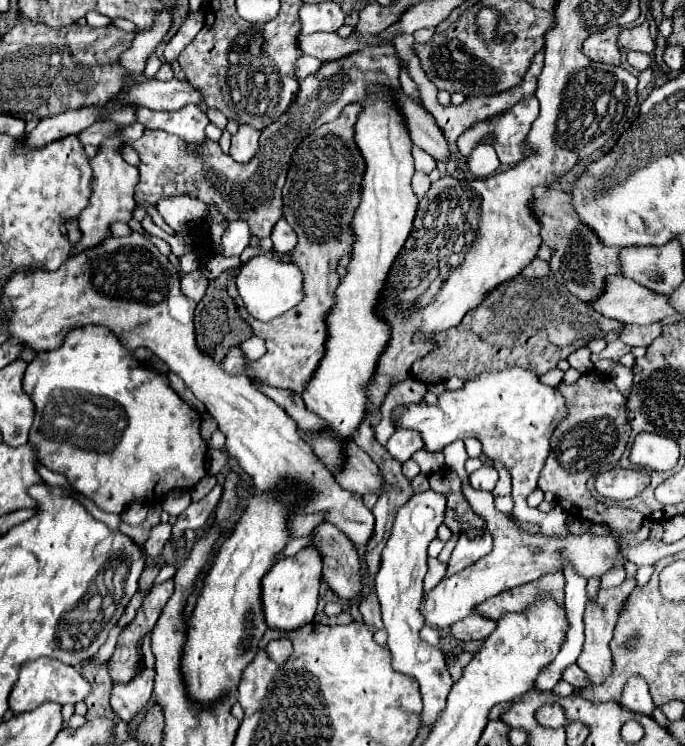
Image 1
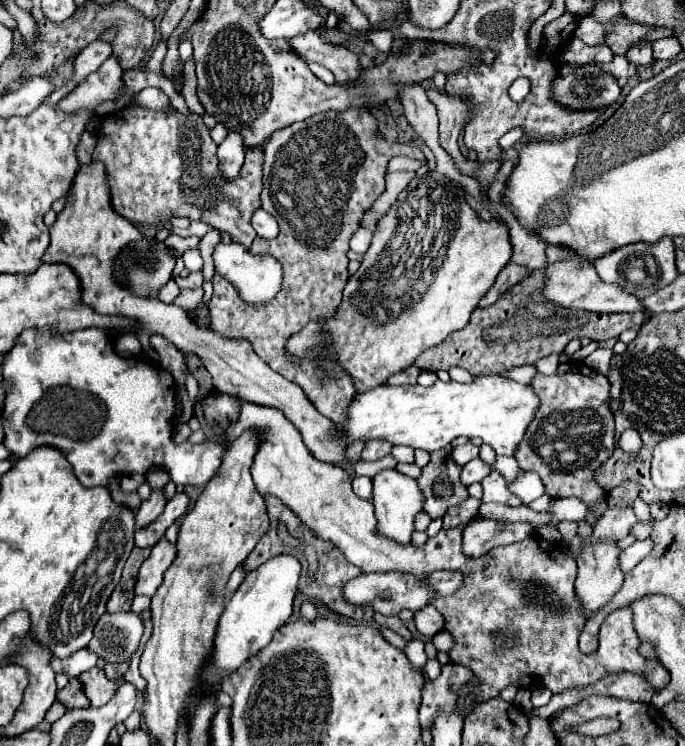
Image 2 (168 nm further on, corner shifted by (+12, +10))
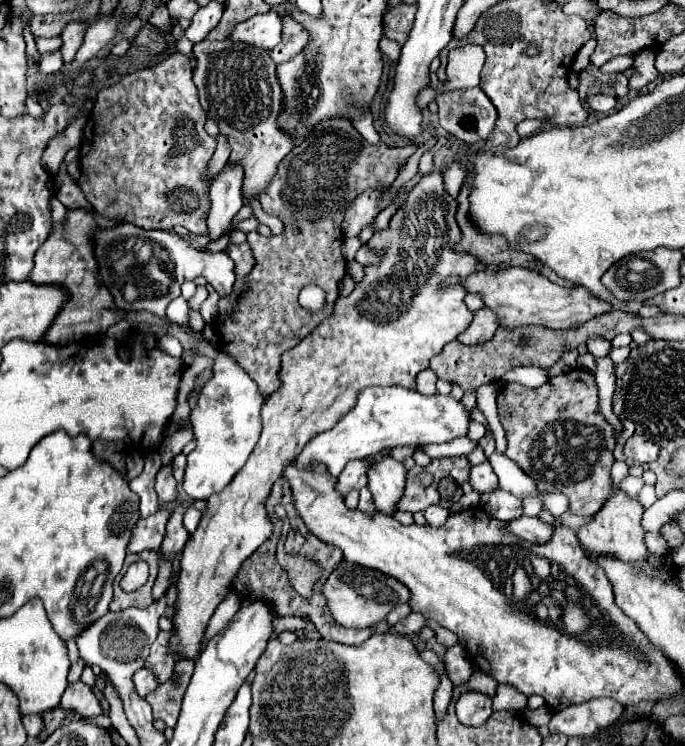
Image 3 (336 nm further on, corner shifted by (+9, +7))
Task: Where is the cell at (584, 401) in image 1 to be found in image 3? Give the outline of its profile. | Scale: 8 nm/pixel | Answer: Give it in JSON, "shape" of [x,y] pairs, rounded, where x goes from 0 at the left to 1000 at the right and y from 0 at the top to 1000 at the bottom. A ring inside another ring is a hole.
{"shape":[[[836,493],[828,501],[816,501],[804,507],[799,515],[787,520],[769,520],[755,512],[743,512],[731,520],[726,531],[726,542],[731,552],[743,552],[740,563],[734,560],[734,574],[740,579],[740,606],[737,611],[755,619],[766,635],[772,635],[790,660],[822,660],[834,670],[834,686],[845,692],[866,692],[880,670],[892,660],[892,625],[895,625],[895,601],[898,601],[898,579],[895,571],[874,552],[872,515],[866,501],[851,493]]]}

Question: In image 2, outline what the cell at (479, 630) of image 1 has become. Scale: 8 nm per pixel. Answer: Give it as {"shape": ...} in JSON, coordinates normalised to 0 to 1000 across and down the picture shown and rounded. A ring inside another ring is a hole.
{"shape":[[[622,811],[610,819],[604,819],[604,838],[613,851],[631,854],[648,843],[648,827],[631,811]]]}

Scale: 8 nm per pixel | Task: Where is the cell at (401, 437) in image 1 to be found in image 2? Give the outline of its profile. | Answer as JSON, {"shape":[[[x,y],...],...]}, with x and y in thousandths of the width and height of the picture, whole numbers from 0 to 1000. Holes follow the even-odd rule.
{"shape":[[[537,591],[537,597],[531,597],[526,618],[549,618],[561,610],[566,610],[572,602],[572,597],[561,597],[561,591]]]}

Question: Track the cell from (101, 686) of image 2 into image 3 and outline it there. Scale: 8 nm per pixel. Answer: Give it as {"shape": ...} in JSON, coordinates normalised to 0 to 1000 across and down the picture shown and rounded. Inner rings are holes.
{"shape":[[[121,912],[104,914],[98,920],[98,925],[92,928],[92,936],[86,941],[89,949],[101,949],[115,954],[121,962],[139,962],[145,957],[150,957],[150,949],[145,944],[145,936],[136,930],[133,920],[124,917]]]}

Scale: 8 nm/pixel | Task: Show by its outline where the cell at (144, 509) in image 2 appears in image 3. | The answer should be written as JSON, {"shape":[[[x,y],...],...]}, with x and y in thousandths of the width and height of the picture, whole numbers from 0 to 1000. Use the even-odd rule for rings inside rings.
{"shape":[[[238,625],[229,635],[229,649],[226,649],[226,657],[229,657],[229,665],[232,665],[232,678],[241,678],[241,676],[250,676],[261,668],[258,662],[258,646],[250,635],[250,625]]]}

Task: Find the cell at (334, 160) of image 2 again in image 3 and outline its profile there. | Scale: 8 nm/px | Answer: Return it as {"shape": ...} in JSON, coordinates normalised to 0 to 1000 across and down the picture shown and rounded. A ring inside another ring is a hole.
{"shape":[[[489,158],[474,161],[466,166],[466,172],[454,174],[454,182],[434,193],[410,217],[401,231],[401,241],[396,241],[396,249],[384,255],[384,263],[378,263],[378,271],[387,282],[387,287],[407,290],[407,295],[416,300],[416,308],[407,316],[384,319],[381,314],[361,314],[361,324],[372,343],[369,362],[352,373],[352,381],[346,378],[346,386],[352,386],[352,394],[340,399],[340,408],[334,416],[326,416],[326,399],[320,410],[317,424],[317,448],[320,448],[320,464],[328,475],[346,483],[346,488],[378,515],[378,523],[384,531],[393,531],[410,520],[407,509],[407,493],[410,493],[410,475],[422,466],[428,466],[436,456],[442,456],[472,426],[477,426],[486,418],[489,391],[493,391],[498,373],[507,367],[507,351],[498,340],[498,324],[501,324],[501,290],[507,279],[515,273],[515,268],[536,252],[547,247],[571,247],[585,225],[577,225],[582,214],[597,214],[609,204],[609,193],[594,193],[588,198],[568,198],[559,190],[539,193],[518,172],[512,161]],[[445,383],[466,383],[474,389],[477,402],[474,410],[463,418],[451,418],[436,408],[436,391]]]}

